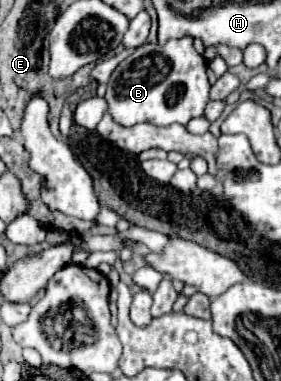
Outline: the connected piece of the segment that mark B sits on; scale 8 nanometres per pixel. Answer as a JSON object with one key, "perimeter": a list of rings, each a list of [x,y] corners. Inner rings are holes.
{"perimeter":[[[170,39],[166,45],[140,45],[128,59],[124,59],[114,73],[110,75],[108,89],[106,89],[106,101],[110,105],[110,115],[116,123],[124,127],[132,127],[138,123],[154,123],[158,127],[168,127],[172,123],[186,125],[194,117],[204,115],[204,107],[210,101],[210,83],[206,75],[206,59],[196,53],[192,39]]]}

